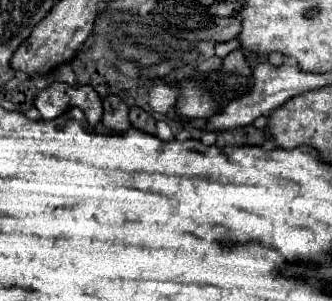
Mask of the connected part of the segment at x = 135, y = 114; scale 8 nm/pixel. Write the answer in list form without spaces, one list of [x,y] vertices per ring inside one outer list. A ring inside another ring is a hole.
[[[131,107],[129,117],[131,117],[131,125],[135,129],[139,129],[143,133],[149,133],[149,135],[155,135],[155,121],[153,121],[153,117],[149,113],[145,113],[139,107]]]

